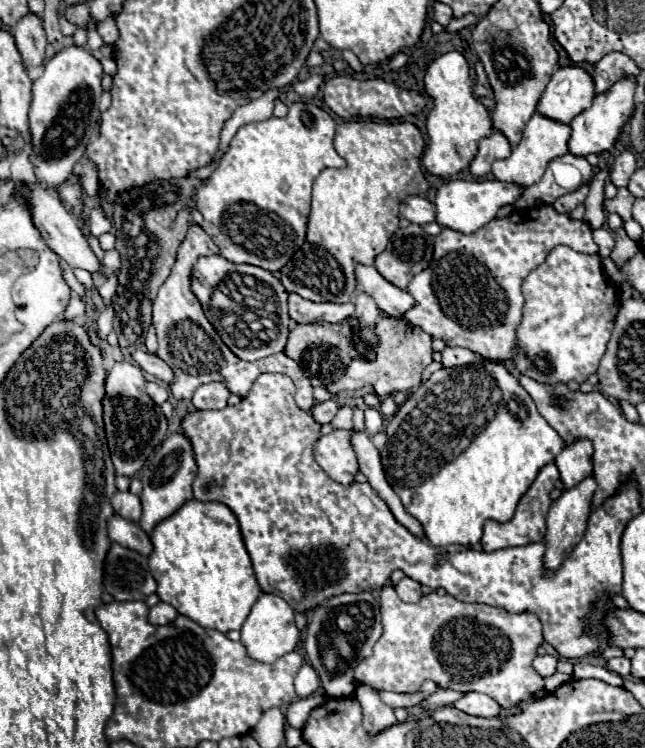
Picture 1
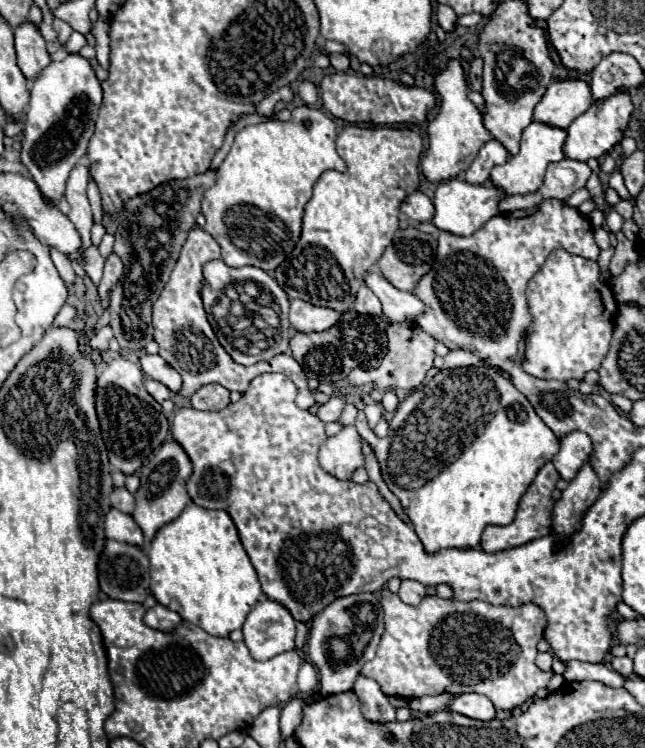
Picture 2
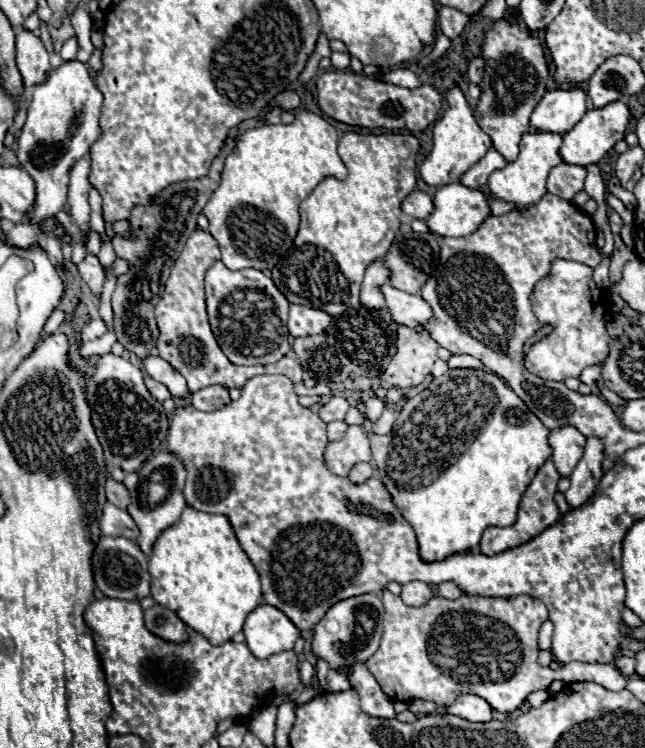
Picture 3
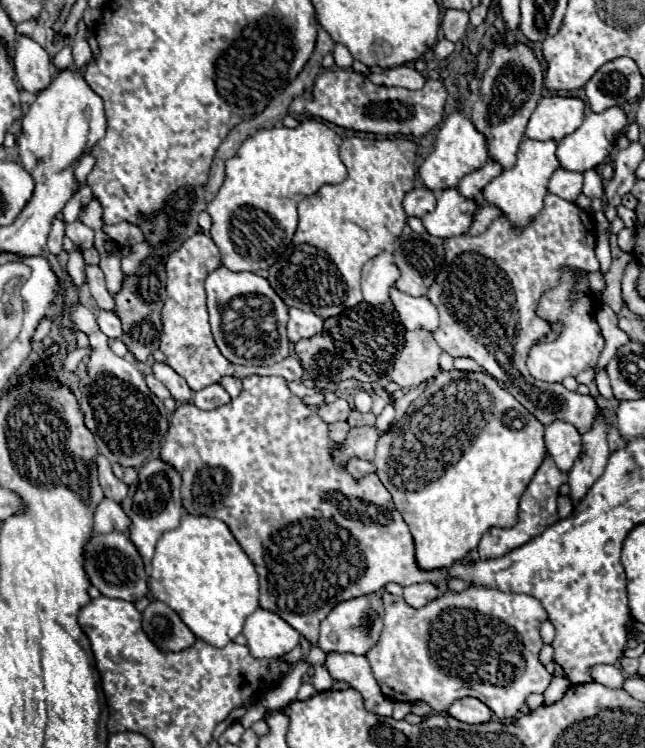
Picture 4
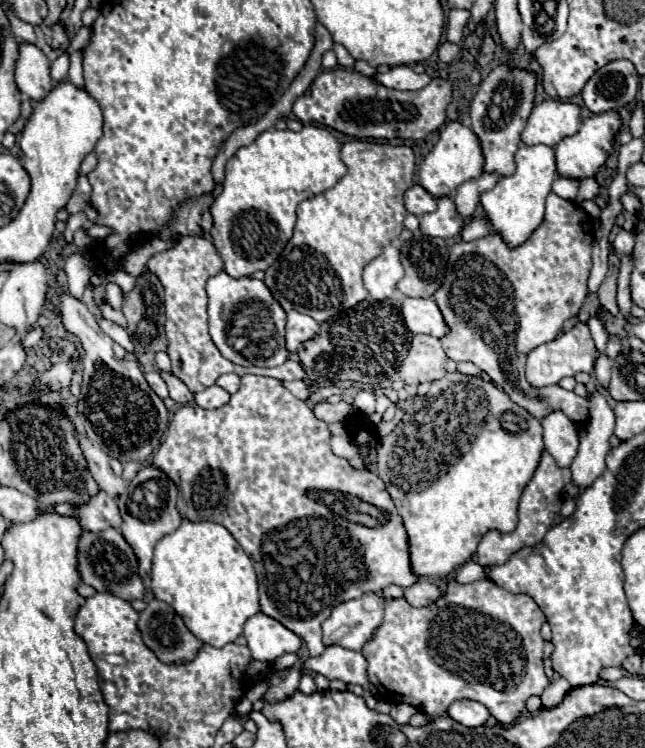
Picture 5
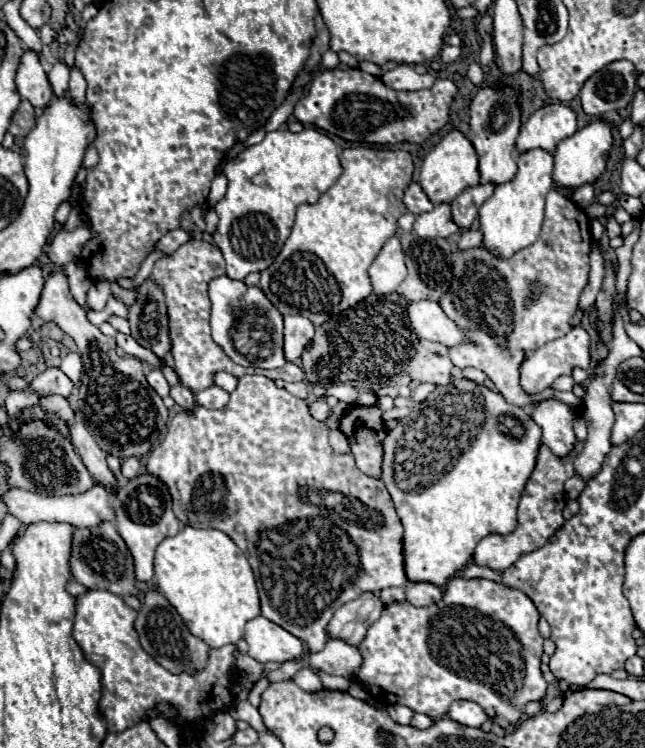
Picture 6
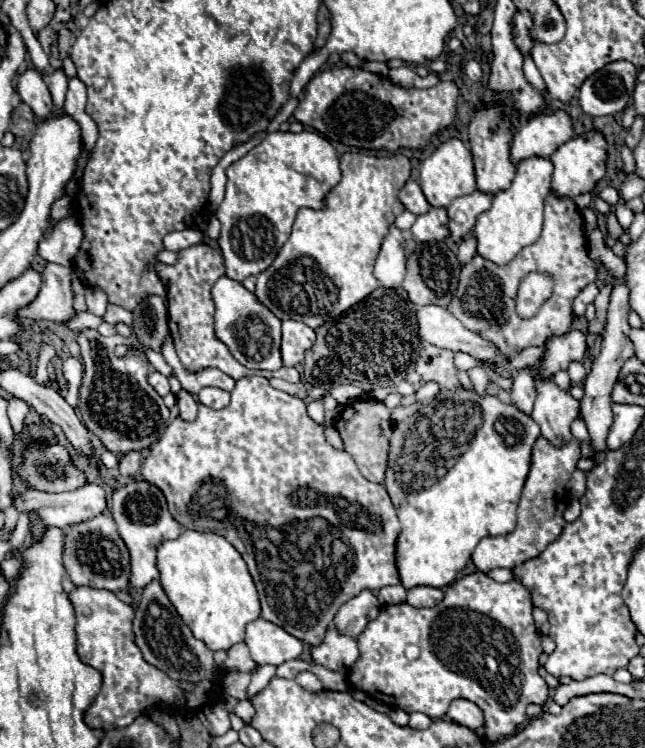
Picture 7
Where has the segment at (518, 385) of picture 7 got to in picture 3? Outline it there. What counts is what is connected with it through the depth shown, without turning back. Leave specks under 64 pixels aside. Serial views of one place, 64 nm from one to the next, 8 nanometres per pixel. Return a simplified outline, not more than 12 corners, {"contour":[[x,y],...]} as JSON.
{"contour":[[556,260],[532,310],[554,324],[526,354],[542,380],[608,356],[606,292],[592,268]]}

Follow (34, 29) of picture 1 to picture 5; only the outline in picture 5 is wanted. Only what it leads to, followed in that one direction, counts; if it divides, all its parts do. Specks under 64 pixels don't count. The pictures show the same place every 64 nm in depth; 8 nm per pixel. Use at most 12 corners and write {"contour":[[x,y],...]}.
{"contour":[[20,44],[16,86],[34,102],[54,88],[48,60]]}

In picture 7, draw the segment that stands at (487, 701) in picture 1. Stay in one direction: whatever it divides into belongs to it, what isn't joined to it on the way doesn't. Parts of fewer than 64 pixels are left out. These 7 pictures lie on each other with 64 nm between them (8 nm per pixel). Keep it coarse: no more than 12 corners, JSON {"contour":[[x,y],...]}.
{"contour":[[454,700],[446,714],[452,722],[476,730],[482,710],[470,700]]}

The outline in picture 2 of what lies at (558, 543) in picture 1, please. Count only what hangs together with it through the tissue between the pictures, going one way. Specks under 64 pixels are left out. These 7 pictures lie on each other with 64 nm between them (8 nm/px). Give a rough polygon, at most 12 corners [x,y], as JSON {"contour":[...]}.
{"contour":[[590,460],[554,504],[552,532],[570,536],[600,496]]}

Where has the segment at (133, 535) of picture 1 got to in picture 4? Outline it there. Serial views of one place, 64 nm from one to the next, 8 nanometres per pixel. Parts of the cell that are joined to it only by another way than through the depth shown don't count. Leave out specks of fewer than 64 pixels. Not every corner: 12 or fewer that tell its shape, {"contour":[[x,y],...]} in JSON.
{"contour":[[104,498],[94,510],[94,532],[126,532],[128,516]]}

